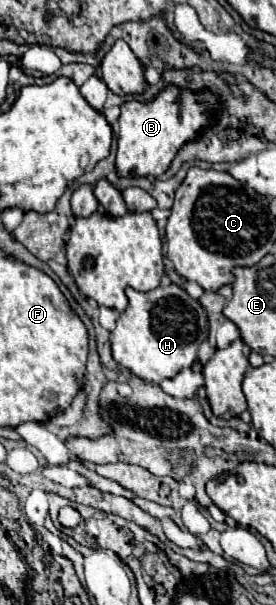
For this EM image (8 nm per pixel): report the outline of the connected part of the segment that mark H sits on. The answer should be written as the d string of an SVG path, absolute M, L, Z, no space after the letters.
M176 284L158 286L150 292L138 292L134 288L126 288L126 296L128 296L128 308L118 316L116 328L110 334L114 360L120 366L128 368L132 374L154 384L160 384L164 378L174 378L182 368L192 366L200 344L208 338L208 316L202 304Z

